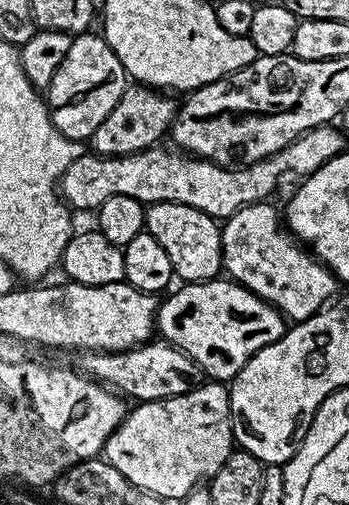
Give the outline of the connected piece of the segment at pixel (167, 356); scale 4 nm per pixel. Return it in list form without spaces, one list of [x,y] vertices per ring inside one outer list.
[[[162,339],[141,344],[129,351],[90,351],[80,358],[80,370],[90,379],[96,379],[126,398],[133,397],[136,402],[183,396],[198,384],[203,373],[186,354]]]

